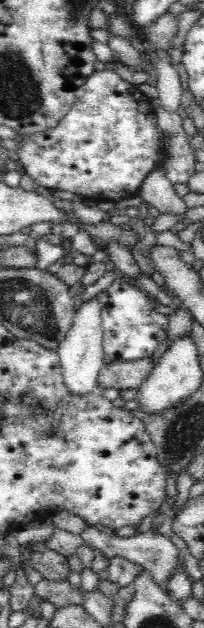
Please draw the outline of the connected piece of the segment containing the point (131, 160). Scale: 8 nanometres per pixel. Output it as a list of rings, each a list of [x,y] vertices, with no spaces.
[[[94,70],[75,91],[76,101],[72,109],[54,129],[33,136],[22,136],[22,143],[18,141],[19,157],[24,171],[35,183],[48,190],[64,189],[95,202],[118,202],[137,195],[142,179],[152,171],[154,165],[162,162],[166,145],[161,129],[156,126],[157,117],[149,110],[147,101],[144,98],[134,99],[129,89],[127,81],[114,70]]]

